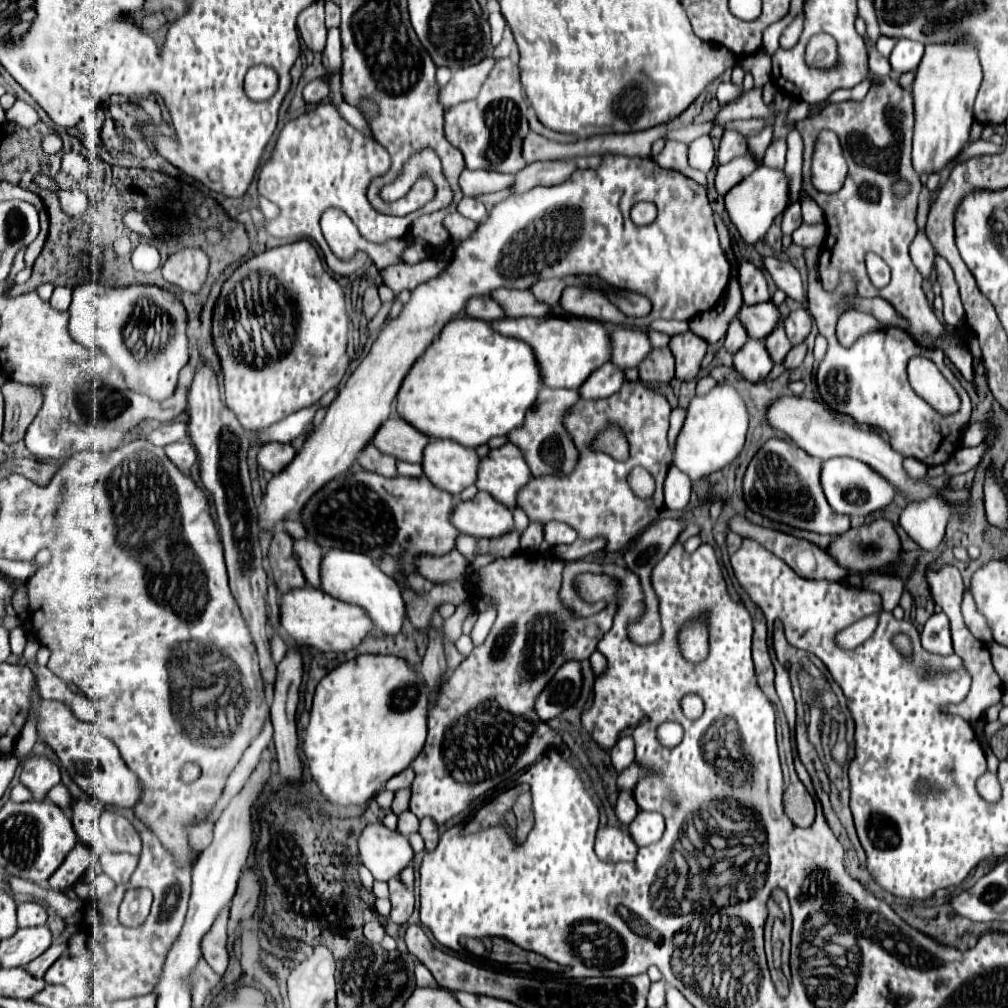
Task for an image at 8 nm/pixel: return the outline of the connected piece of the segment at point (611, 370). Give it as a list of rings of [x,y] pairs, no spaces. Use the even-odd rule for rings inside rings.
[[[607,362],[599,370],[595,370],[595,374],[591,374],[591,378],[587,378],[587,382],[583,382],[583,388],[579,388],[579,394],[585,400],[607,398],[607,396],[615,394],[623,386],[623,382],[625,382],[623,370],[613,366],[611,362]]]

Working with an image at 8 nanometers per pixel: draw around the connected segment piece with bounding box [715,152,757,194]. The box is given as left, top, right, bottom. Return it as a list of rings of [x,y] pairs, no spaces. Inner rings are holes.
[[[743,154],[735,160],[731,160],[729,164],[717,166],[717,174],[715,174],[715,190],[719,194],[727,194],[735,184],[739,184],[745,176],[749,176],[753,170],[757,168],[757,160],[753,158],[753,154]]]

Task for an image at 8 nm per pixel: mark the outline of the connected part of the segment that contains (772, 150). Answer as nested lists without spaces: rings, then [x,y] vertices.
[[[785,138],[773,140],[771,146],[767,148],[765,156],[763,156],[763,164],[771,166],[771,168],[783,168],[785,166],[785,152],[787,152]]]

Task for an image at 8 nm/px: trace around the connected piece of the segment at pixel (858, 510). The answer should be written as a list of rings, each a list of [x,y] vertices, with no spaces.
[[[853,458],[827,460],[821,470],[821,484],[823,484],[825,496],[827,496],[827,502],[831,504],[831,508],[837,514],[847,514],[847,516],[873,514],[873,512],[889,506],[897,496],[897,490],[895,490],[895,486],[891,486],[891,482],[887,482],[885,478],[879,478],[879,474],[875,474],[875,470],[871,470],[871,466],[867,466],[865,462],[853,460]]]

